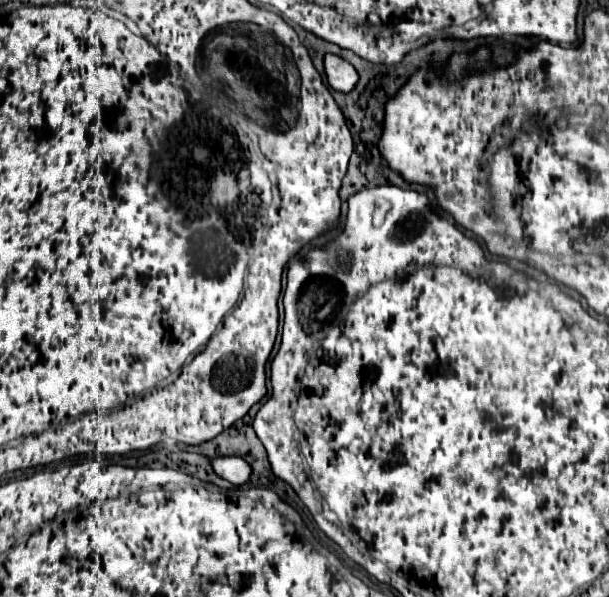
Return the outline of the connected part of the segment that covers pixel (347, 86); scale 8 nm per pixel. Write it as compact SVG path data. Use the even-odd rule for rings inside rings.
M333 53L325 55L325 73L327 73L329 85L343 93L351 91L351 87L355 87L355 83L357 83L355 67L349 61L345 61Z

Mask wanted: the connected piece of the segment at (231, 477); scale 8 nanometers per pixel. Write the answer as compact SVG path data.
M217 457L213 459L213 469L223 479L231 481L233 485L243 485L251 477L251 465L243 457Z

